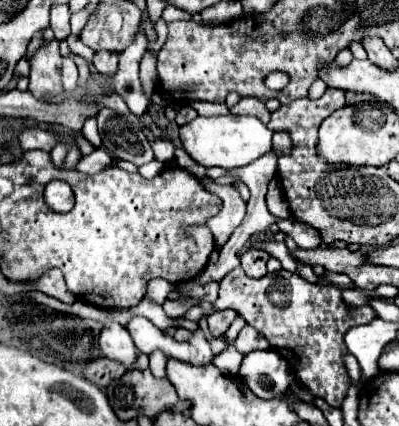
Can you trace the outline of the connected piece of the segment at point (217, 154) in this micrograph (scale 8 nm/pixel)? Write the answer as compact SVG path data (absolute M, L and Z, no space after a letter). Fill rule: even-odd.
M227 114L227 116L213 116L213 118L197 116L193 122L183 124L179 128L179 138L181 138L181 144L183 144L185 152L197 164L201 164L205 168L219 166L219 168L231 170L231 168L247 166L253 160L267 154L271 150L273 132L255 116Z

